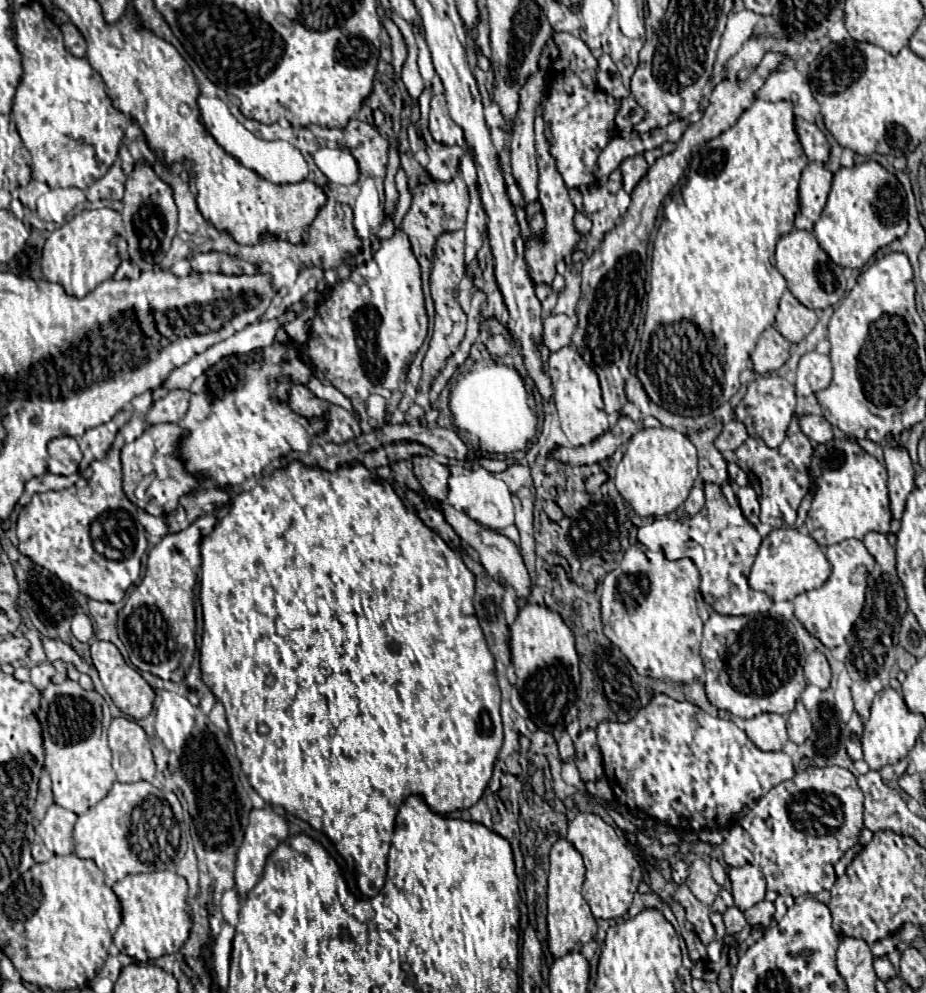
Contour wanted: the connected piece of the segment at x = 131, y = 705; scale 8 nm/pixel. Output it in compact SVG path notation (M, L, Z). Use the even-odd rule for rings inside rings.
M93 641L91 643L91 659L93 659L93 665L99 671L99 677L103 681L103 687L109 693L109 697L113 699L113 703L123 713L127 713L129 717L133 717L133 719L145 719L151 713L151 709L153 709L155 691L139 675L139 671L133 669L131 665L127 665L125 659L123 659L123 655L119 653L119 649L113 643L109 643L109 641Z

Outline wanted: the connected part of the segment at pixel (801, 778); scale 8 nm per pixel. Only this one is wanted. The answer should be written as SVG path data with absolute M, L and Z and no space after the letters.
M809 767L797 773L793 779L779 783L765 797L757 801L745 815L737 820L753 839L753 857L761 865L767 879L767 889L779 895L815 895L823 889L831 889L835 883L833 865L843 853L859 841L863 829L863 795L857 787L857 777L843 767Z

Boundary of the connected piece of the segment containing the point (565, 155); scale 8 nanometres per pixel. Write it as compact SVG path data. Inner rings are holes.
M555 33L553 37L561 49L561 55L551 67L553 79L549 79L549 97L545 101L543 115L545 121L551 123L551 155L555 157L557 171L561 173L567 187L587 187L595 181L599 153L613 139L609 129L619 105L611 95L597 89L597 59L591 55L587 45L569 33Z

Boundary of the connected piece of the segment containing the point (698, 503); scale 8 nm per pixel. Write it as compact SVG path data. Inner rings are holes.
M693 487L687 501L683 503L683 509L687 515L695 515L697 511L701 511L701 507L705 505L705 495L703 495L703 489L701 487Z

